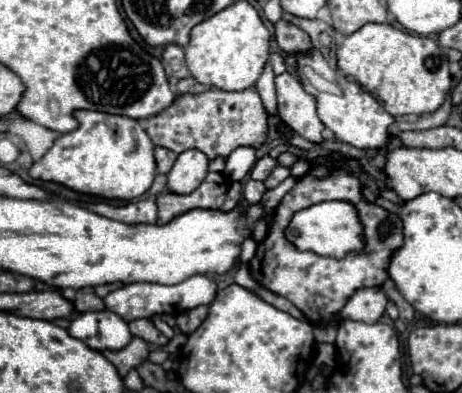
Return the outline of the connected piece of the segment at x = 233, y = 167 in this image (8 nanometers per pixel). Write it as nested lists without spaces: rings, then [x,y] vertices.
[[[244,146],[236,148],[226,160],[224,178],[228,182],[244,182],[246,176],[250,174],[254,162],[256,162],[256,150],[254,148],[244,148]]]

